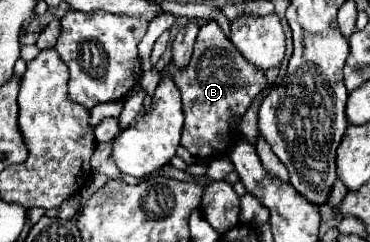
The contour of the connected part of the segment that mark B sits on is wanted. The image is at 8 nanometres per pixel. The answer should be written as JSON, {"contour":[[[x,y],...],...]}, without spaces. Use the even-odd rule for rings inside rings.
{"contour":[[[211,21],[199,29],[189,67],[181,71],[175,65],[169,65],[169,71],[183,97],[185,125],[181,133],[181,145],[187,147],[197,159],[215,159],[229,153],[225,151],[233,139],[229,131],[229,119],[233,115],[243,115],[255,95],[267,85],[261,69],[247,63],[233,43],[223,35],[221,27]]]}

